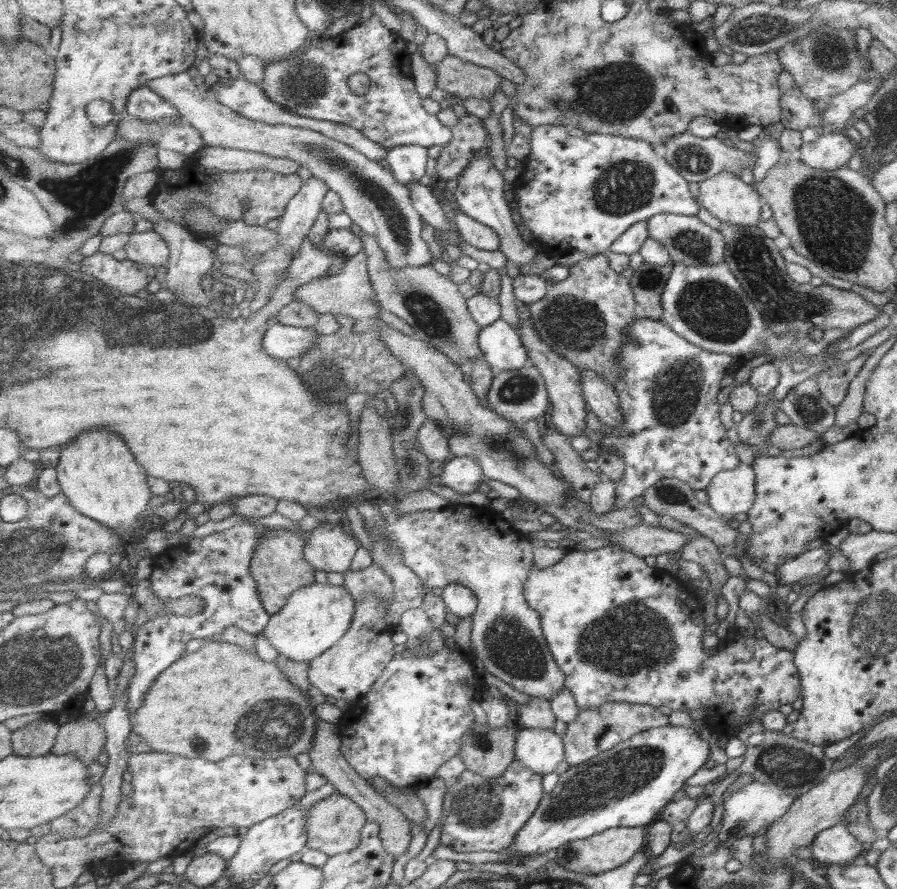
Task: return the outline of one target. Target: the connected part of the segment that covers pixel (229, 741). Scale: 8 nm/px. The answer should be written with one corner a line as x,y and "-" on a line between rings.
226,640
203,643
195,652
186,653
175,665
162,674
154,690
148,692
146,706
132,716
134,732
152,744
158,752
184,754
186,758
206,758
221,762
240,754
240,757
278,759
298,754
310,754
318,735
318,718
308,696
296,686
275,662
268,662
243,646

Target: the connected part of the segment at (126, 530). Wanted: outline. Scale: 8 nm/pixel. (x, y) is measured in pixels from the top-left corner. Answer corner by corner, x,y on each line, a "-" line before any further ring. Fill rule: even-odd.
92,430
80,434
66,448
62,448
60,464
57,466
62,491
71,503
85,515
112,527
122,536
136,536
141,532
142,512
150,507
154,497
148,474
144,466
138,464
134,452
126,440
112,430

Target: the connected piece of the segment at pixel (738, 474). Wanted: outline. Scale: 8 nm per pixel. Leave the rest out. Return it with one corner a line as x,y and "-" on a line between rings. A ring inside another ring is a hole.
741,462
735,469
720,471
705,492
707,503
718,514
728,518
747,513
756,499
755,469

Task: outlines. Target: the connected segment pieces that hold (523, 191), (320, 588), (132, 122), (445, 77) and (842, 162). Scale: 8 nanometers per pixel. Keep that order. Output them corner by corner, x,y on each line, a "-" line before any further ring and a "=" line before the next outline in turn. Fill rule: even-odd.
542,125
533,127
532,130
532,154
526,160
526,167
522,178
514,183
514,191
518,195
518,203
520,205
521,218
524,227
529,230
538,241
542,242
542,250
557,256
565,256
570,252
580,251
591,255
609,254
612,252
614,244
624,236
632,226
644,221
650,221
658,214
686,214
688,216
697,216
699,212
699,200
692,196
690,190
690,181
678,170
672,166
671,162
663,154
658,154
654,150
652,143
646,142
644,139
628,138
623,135
586,133
582,136
572,136
570,127
564,125
=
314,583
299,588
279,613
273,614
264,634
272,644
291,659
312,662
339,644
352,628
357,615
355,596
345,586
=
127,113
119,126
119,136
127,141
138,141
140,143
154,143
157,147
175,150
186,157
195,156
204,147
205,138
202,133
183,115
177,122
166,125
163,122
146,122
137,116
=
450,55
434,67
438,71
439,88
448,95
466,98
484,98
490,100
496,92
502,90
503,76
493,68
=
824,132
814,142
803,142
796,155
810,168
838,170
846,167
852,154
858,150
845,133

